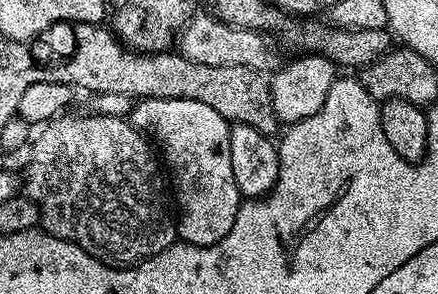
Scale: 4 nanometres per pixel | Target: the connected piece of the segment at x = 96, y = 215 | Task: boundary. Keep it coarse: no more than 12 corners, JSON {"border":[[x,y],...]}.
{"border":[[59,117],[29,147],[41,229],[119,268],[174,245],[155,147]]}

